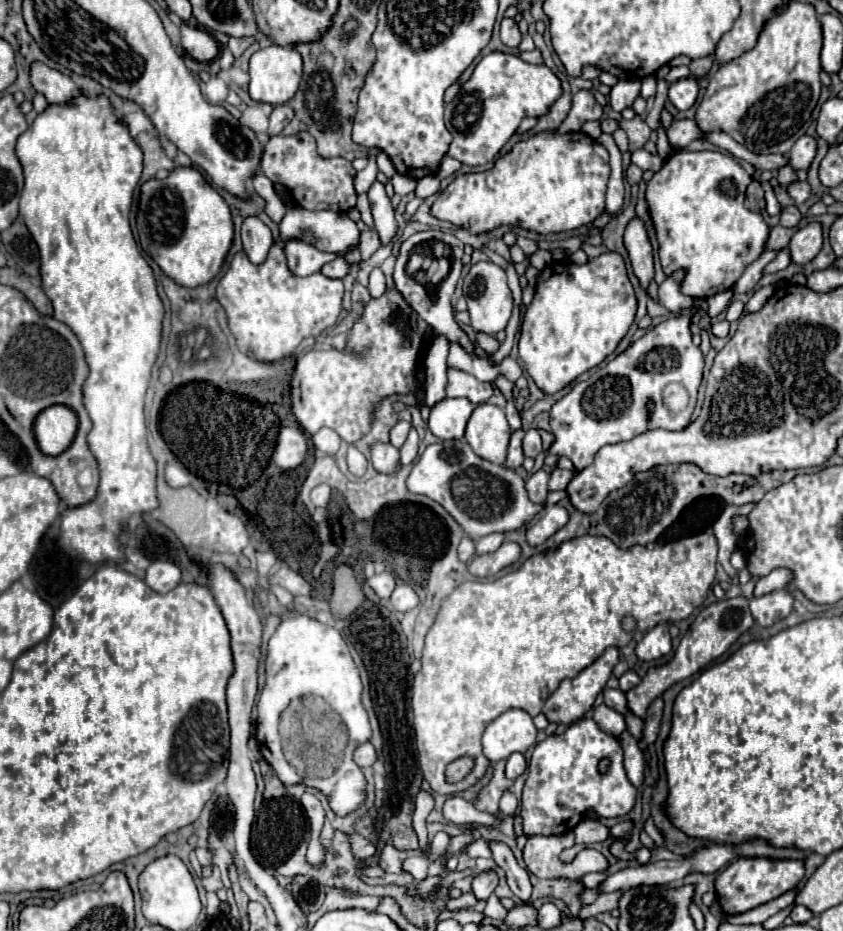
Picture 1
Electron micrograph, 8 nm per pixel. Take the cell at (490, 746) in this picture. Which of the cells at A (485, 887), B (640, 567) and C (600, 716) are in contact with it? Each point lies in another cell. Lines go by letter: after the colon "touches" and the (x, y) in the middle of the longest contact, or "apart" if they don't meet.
A: apart
B: touches (493, 719)
C: apart

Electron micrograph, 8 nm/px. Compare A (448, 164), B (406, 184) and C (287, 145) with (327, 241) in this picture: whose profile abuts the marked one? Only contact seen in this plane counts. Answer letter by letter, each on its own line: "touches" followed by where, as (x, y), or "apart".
A: apart
B: apart
C: touches (316, 210)

